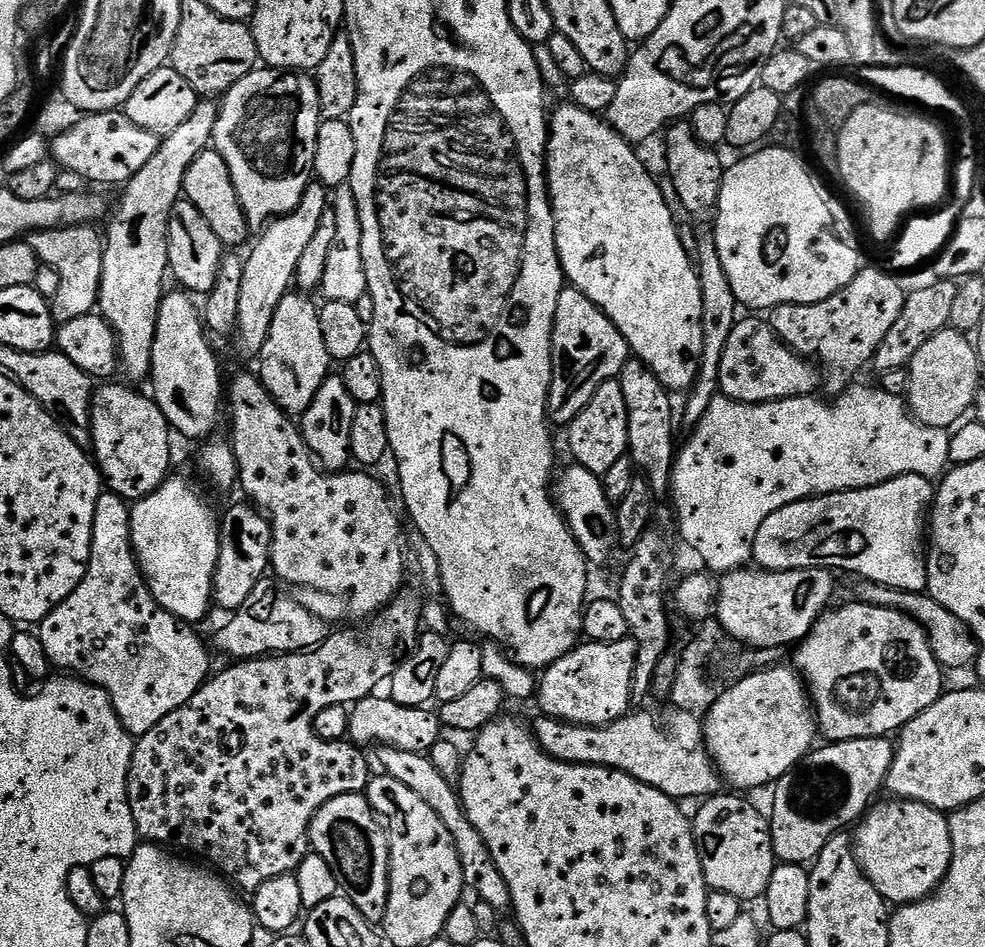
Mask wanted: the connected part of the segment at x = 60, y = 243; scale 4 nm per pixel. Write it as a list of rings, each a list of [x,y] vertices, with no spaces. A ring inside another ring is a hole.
[[[75,224],[72,228],[51,228],[45,232],[33,232],[26,243],[36,252],[41,264],[54,266],[58,270],[58,294],[50,301],[52,318],[57,325],[74,322],[74,318],[91,316],[100,303],[100,283],[102,282],[102,258],[104,240],[96,233],[95,227]]]

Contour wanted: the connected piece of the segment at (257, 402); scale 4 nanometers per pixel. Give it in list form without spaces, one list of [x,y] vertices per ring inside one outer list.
[[[259,375],[252,376],[236,376],[226,388],[226,404],[232,407],[232,433],[230,439],[232,441],[232,449],[236,455],[236,464],[240,467],[240,475],[238,477],[239,487],[244,487],[244,492],[249,501],[255,507],[259,508],[265,516],[268,517],[272,526],[272,558],[270,561],[271,571],[277,572],[282,579],[288,584],[297,584],[300,588],[313,588],[316,592],[325,592],[328,596],[348,596],[348,608],[356,616],[365,616],[371,618],[392,603],[397,596],[401,595],[404,584],[404,554],[406,555],[406,532],[400,529],[400,524],[396,521],[396,512],[392,509],[392,500],[388,497],[388,492],[375,480],[372,476],[367,476],[367,471],[356,470],[360,472],[352,472],[353,470],[345,470],[343,472],[329,472],[318,463],[312,451],[309,450],[308,444],[304,441],[304,433],[301,425],[296,424],[289,413],[284,412],[278,406],[278,402],[274,402],[274,398],[266,390],[266,386],[260,380]]]

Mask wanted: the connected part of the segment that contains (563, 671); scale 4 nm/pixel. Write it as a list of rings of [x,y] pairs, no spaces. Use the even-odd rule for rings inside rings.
[[[629,638],[609,644],[581,643],[570,654],[558,658],[543,669],[538,680],[539,711],[568,724],[601,728],[629,715],[632,699],[632,679],[636,665],[636,642]]]

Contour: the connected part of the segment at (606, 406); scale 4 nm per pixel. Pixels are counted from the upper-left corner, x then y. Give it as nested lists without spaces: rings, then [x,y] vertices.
[[[619,379],[608,380],[598,386],[598,390],[594,390],[594,398],[590,398],[590,402],[586,402],[584,409],[567,425],[566,432],[571,459],[595,476],[603,477],[618,458],[629,455],[626,398],[622,398]]]

